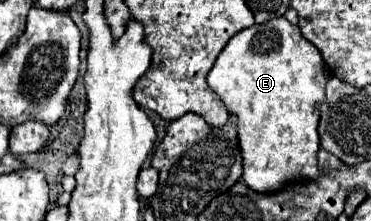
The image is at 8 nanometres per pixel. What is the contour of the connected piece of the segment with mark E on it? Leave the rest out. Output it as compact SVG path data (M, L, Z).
M272 18L264 24L254 24L238 32L226 48L220 52L214 68L208 72L208 86L226 106L228 114L236 116L238 146L242 154L242 182L258 194L274 194L292 184L318 180L318 160L316 152L320 148L318 140L318 118L320 102L324 102L324 82L326 66L316 50L302 34L298 26L292 26L284 18Z

